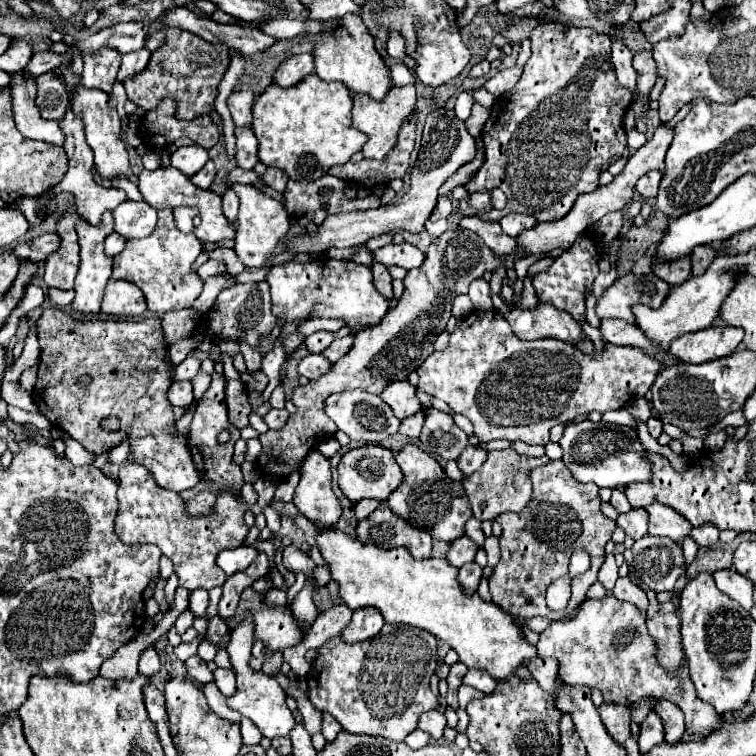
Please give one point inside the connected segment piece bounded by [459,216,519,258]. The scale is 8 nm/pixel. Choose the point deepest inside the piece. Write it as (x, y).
(504, 247)

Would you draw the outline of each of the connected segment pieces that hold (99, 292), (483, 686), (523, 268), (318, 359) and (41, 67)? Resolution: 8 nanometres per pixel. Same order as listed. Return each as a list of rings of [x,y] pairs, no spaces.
[[[105,212],[99,220],[99,224],[87,224],[85,218],[79,218],[77,224],[75,224],[75,230],[79,234],[79,246],[81,246],[81,264],[79,264],[79,272],[77,272],[77,278],[75,278],[75,300],[73,300],[73,310],[75,312],[83,312],[83,314],[97,314],[99,312],[99,306],[101,306],[101,300],[103,300],[103,292],[105,292],[105,286],[111,278],[111,264],[113,264],[113,258],[105,254],[105,248],[103,248],[103,242],[105,238],[115,232],[115,222],[113,222],[113,214],[111,212]]]
[[[469,670],[463,678],[463,684],[469,684],[473,688],[477,688],[479,692],[483,694],[491,694],[497,686],[497,678],[493,678],[489,672],[483,672],[483,670]]]
[[[542,253],[539,255],[532,255],[532,256],[518,260],[514,267],[517,273],[517,277],[521,280],[524,280],[524,278],[527,275],[529,267],[534,263],[538,262],[539,260],[543,259],[544,257],[546,257],[546,255],[547,254]]]
[[[309,354],[307,358],[301,360],[299,374],[309,380],[317,380],[319,376],[327,374],[331,368],[333,368],[333,362],[329,362],[323,354]]]
[[[68,48],[64,55],[58,55],[51,51],[37,52],[37,54],[31,58],[31,62],[27,64],[25,76],[35,78],[35,76],[39,76],[39,74],[43,74],[43,72],[47,72],[47,70],[57,68],[57,64],[71,62],[73,60],[72,52],[73,49],[71,51],[71,48]]]

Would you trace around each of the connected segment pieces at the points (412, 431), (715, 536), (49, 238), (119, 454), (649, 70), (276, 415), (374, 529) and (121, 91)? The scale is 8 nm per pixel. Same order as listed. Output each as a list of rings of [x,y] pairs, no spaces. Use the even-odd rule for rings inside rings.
[[[417,412],[417,418],[411,420],[411,422],[401,422],[401,428],[399,428],[399,434],[405,434],[409,438],[417,438],[419,432],[421,432],[421,426],[423,426],[423,412]]]
[[[703,524],[693,528],[689,532],[689,538],[693,538],[699,546],[713,546],[715,542],[719,542],[719,530],[713,524]]]
[[[43,234],[39,238],[35,238],[35,244],[27,244],[27,242],[17,242],[13,244],[13,254],[19,254],[19,258],[23,256],[31,256],[31,260],[35,262],[43,262],[47,260],[55,250],[59,250],[61,238],[57,234]]]
[[[124,440],[117,448],[110,451],[109,462],[121,465],[128,458],[129,454],[129,441]]]
[[[651,50],[637,52],[633,56],[633,68],[637,70],[639,78],[637,78],[637,102],[631,108],[635,116],[641,116],[647,110],[647,94],[657,80],[657,64],[653,60]]]
[[[283,408],[283,410],[269,410],[269,414],[267,414],[263,420],[267,422],[267,426],[269,426],[271,430],[279,430],[279,428],[285,426],[287,418],[289,418],[289,412]]]
[[[385,502],[357,524],[357,538],[363,544],[375,544],[385,550],[403,546],[417,560],[431,556],[431,534],[413,528],[405,520],[399,520],[399,516],[391,514]]]
[[[117,82],[115,88],[109,94],[109,104],[111,104],[111,108],[115,108],[119,112],[121,118],[125,118],[125,110],[123,110],[125,100],[127,100],[127,94],[125,94],[125,88],[123,88],[123,82]]]

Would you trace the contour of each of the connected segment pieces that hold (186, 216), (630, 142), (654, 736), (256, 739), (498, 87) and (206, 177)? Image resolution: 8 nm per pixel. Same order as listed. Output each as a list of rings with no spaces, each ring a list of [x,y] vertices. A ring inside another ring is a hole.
[[[179,207],[174,208],[173,211],[177,228],[184,233],[192,232],[194,228],[193,212],[190,210],[179,211]]]
[[[635,129],[627,132],[627,146],[629,148],[637,150],[642,147],[646,142],[647,138],[645,134],[637,132],[637,130]]]
[[[649,712],[649,716],[641,722],[637,744],[641,754],[647,754],[653,746],[663,744],[663,724],[655,712]]]
[[[243,718],[241,722],[239,722],[239,726],[241,726],[241,736],[243,736],[243,744],[259,744],[261,742],[261,732],[259,732],[259,728],[249,720],[249,718]]]
[[[511,66],[511,68],[505,68],[505,70],[499,70],[497,74],[493,74],[487,82],[485,82],[485,88],[495,96],[503,96],[505,92],[509,92],[521,78],[521,68],[519,66]]]
[[[209,160],[193,178],[191,182],[203,190],[209,190],[209,186],[213,184],[213,178],[215,178],[215,164]]]

